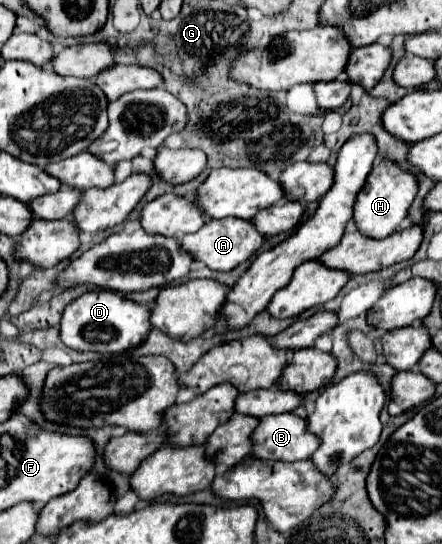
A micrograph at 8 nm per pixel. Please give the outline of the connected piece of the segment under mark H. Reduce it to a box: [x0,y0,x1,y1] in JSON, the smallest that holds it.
[354,161,418,239]

